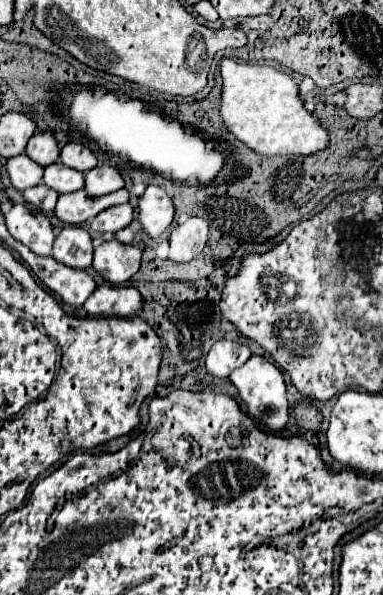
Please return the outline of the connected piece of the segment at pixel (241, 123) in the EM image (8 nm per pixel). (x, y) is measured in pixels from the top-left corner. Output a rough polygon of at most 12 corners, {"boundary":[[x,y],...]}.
{"boundary":[[224,59],[220,115],[260,155],[314,155],[328,131],[288,73]]}

